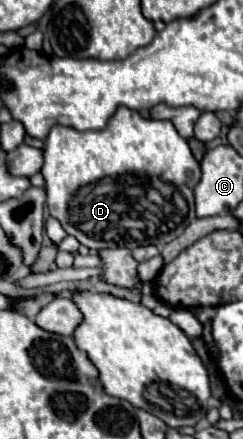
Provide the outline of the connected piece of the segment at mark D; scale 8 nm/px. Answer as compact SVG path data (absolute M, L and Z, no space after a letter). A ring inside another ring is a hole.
M119 107L101 131L77 131L55 125L45 139L43 151L45 165L41 173L45 177L49 213L69 235L89 249L167 245L195 221L193 189L201 179L201 167L189 143L177 133L171 121L143 119L137 111Z

